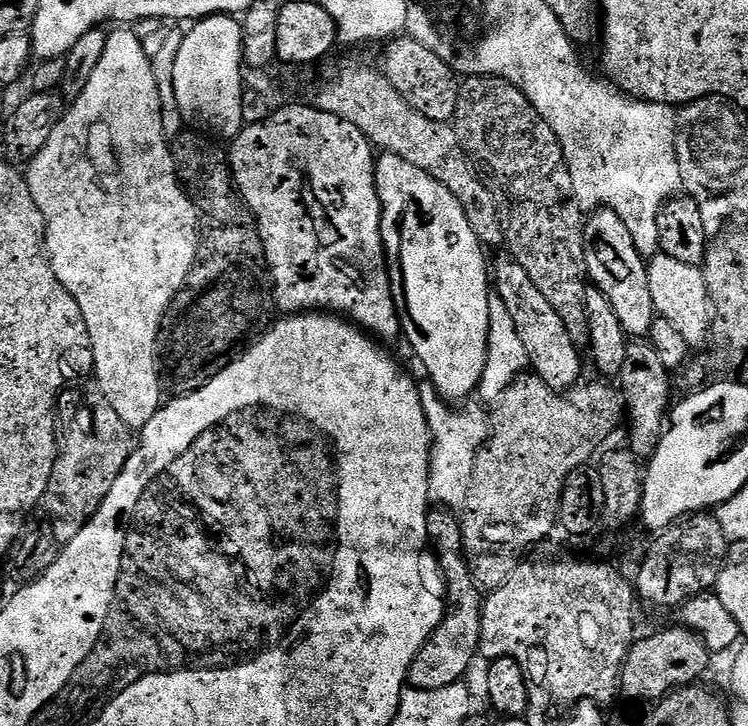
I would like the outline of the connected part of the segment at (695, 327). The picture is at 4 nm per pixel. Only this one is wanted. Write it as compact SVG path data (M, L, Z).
M657 254L647 261L650 278L650 298L654 298L654 306L659 319L671 322L679 330L682 338L686 338L689 346L696 346L710 336L710 325L714 315L712 297L708 295L708 287L704 281L704 273L697 265L678 262L678 258L670 258Z

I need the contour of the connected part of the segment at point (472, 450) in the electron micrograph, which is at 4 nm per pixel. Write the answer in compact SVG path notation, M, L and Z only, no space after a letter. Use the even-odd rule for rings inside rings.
M430 382L420 384L420 397L422 398L422 410L428 419L428 429L432 431L432 461L428 469L428 499L433 505L443 506L449 510L463 509L468 491L470 490L470 478L474 474L476 455L484 447L484 441L490 435L490 420L480 408L464 408L468 406L453 406L449 401L443 400L436 393L435 386Z

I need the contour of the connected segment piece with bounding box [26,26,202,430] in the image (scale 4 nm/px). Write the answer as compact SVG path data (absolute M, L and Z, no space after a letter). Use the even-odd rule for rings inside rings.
M120 26L108 32L106 50L90 74L90 82L86 82L86 90L77 100L71 101L63 118L54 126L54 134L50 134L50 142L46 142L43 150L36 155L26 166L26 175L30 194L34 194L34 206L42 210L42 218L46 226L46 242L48 243L48 257L50 266L66 286L66 290L78 302L78 310L82 310L82 318L86 318L86 330L90 334L92 343L92 372L96 376L95 387L114 406L114 414L126 422L126 426L133 430L142 430L154 418L154 414L162 407L160 400L160 384L162 388L162 369L158 355L158 341L160 338L160 323L171 306L173 298L184 289L186 278L196 261L196 250L202 244L202 229L200 218L192 199L184 193L184 188L176 176L176 164L172 161L170 140L164 135L162 126L162 106L159 102L158 85L154 80L152 57L146 54L143 40L139 40L131 27Z

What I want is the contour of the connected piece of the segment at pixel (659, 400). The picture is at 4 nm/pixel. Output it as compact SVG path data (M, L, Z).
M636 338L629 343L626 363L622 365L618 380L624 383L622 395L626 405L626 428L628 424L628 436L632 439L630 451L637 458L650 458L660 445L670 415L670 405L673 403L672 384L668 376L670 369L662 366L658 354L647 339Z

